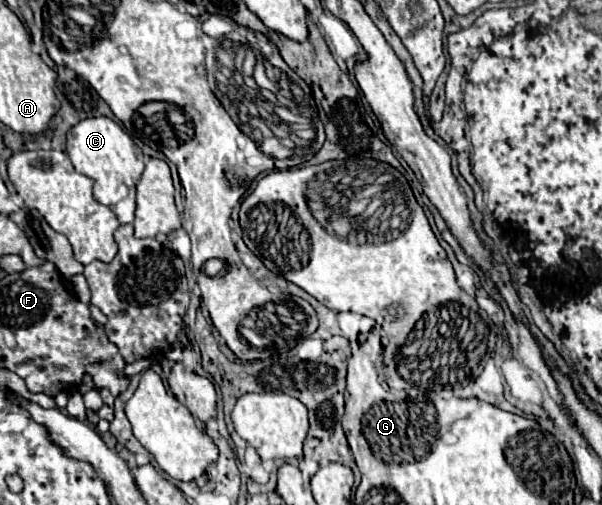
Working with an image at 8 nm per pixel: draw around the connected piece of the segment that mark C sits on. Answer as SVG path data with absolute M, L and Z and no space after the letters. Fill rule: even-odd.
M91 117L77 123L67 133L67 153L75 171L95 181L95 199L111 207L121 223L131 223L135 219L135 185L145 169L145 163L143 151L123 131L122 125L109 117Z

